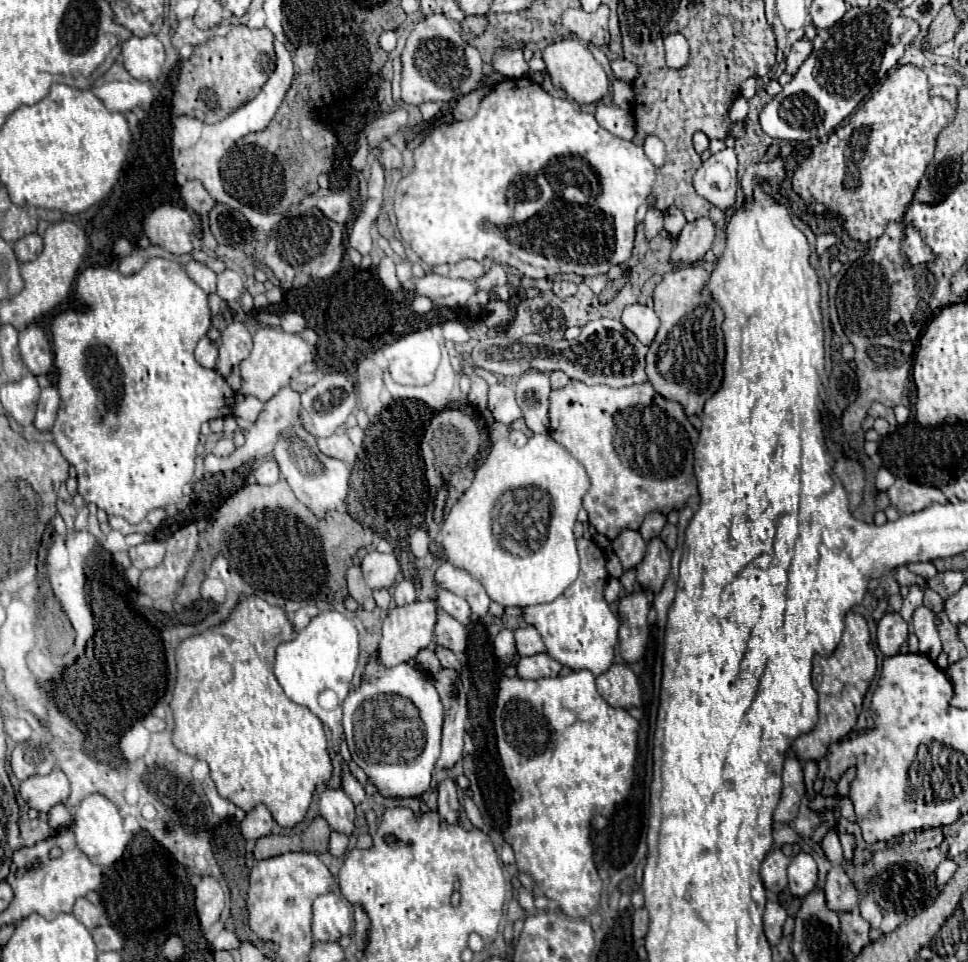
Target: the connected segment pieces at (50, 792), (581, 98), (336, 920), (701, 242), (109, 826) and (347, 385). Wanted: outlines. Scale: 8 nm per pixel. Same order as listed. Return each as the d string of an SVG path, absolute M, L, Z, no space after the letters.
M53 771L49 775L35 775L21 783L21 797L29 803L29 807L49 813L55 805L67 803L69 799L69 781L63 771Z
M561 39L543 51L543 59L545 59L545 65L547 65L547 71L549 71L553 85L563 89L567 93L567 97L573 99L575 103L579 103L579 105L597 103L609 93L611 81L583 41Z
M329 893L313 903L313 941L339 941L351 933L353 919L343 897Z
M699 217L691 223L685 223L671 259L697 263L711 249L713 239L715 239L715 223L709 217Z
M89 795L75 811L75 819L73 819L73 827L75 827L75 839L77 839L77 847L87 855L87 859L99 867L109 867L113 865L117 859L121 859L127 843L131 841L131 837L123 831L123 819L117 811L117 807L105 799L103 795Z
M343 373L325 375L301 395L301 411L299 411L301 425L315 437L329 437L331 433L335 433L335 429L339 429L347 421L347 417L355 409L355 403L357 403L355 387Z

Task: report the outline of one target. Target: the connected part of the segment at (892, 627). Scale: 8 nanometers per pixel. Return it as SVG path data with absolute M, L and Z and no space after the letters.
M885 613L877 625L877 643L885 657L897 655L899 647L907 641L907 623L899 613Z

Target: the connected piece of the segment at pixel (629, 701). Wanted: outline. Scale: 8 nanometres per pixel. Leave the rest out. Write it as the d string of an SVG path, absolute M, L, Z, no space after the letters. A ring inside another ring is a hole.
M611 665L607 673L597 677L597 691L601 693L601 697L611 705L611 707L621 707L621 709L631 709L631 707L639 707L641 705L641 689L637 683L635 673L631 671L629 665Z

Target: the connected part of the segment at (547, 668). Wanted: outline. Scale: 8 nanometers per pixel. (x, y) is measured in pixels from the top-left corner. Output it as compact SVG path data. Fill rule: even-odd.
M547 653L521 657L517 663L517 677L521 679L541 679L541 677L555 677L561 669L561 663L553 661Z

